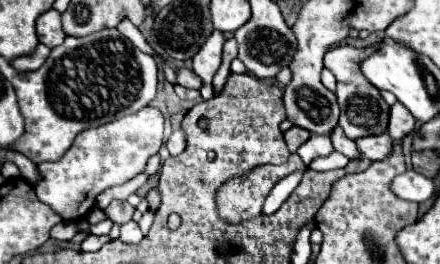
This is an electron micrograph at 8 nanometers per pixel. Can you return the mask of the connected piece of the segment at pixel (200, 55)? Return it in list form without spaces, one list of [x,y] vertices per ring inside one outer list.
[[[215,30],[207,42],[201,46],[201,50],[197,52],[197,56],[193,56],[193,70],[195,74],[201,78],[203,86],[201,86],[201,96],[203,100],[209,100],[214,97],[212,86],[213,76],[221,66],[221,56],[223,56],[223,44],[225,44],[225,36]]]

